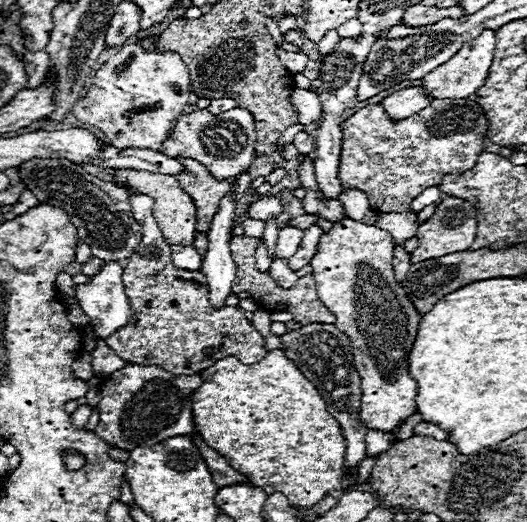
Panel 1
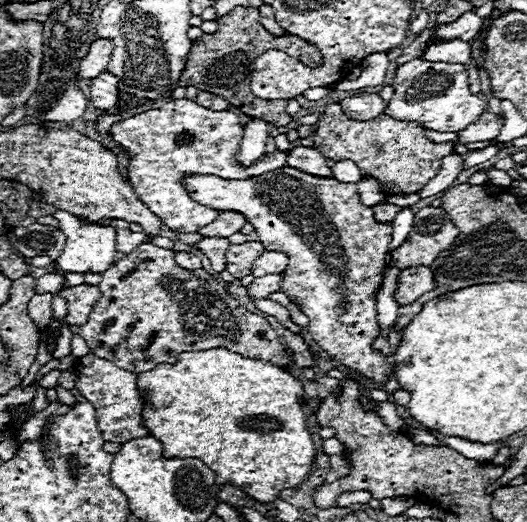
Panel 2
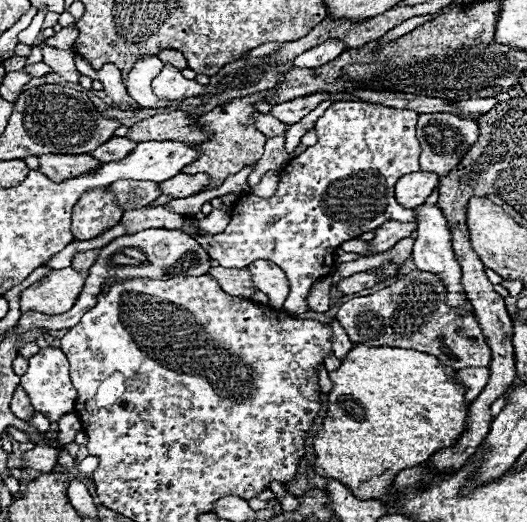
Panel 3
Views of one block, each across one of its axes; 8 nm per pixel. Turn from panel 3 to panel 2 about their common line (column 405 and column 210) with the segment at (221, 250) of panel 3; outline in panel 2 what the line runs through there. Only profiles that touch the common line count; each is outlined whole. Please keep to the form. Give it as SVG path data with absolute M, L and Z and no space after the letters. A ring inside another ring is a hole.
M172 98L160 110L148 110L124 122L118 122L116 126L112 126L112 136L126 152L126 176L136 196L140 196L150 212L160 216L166 228L184 234L196 232L198 228L210 224L212 220L216 220L216 216L220 216L218 210L208 208L188 196L186 188L182 186L184 178L202 174L218 176L224 180L246 180L286 166L286 152L274 150L270 154L264 154L252 166L244 168L236 160L242 138L240 118L230 110L214 112L186 98ZM182 134L190 134L192 142L178 144L176 138Z

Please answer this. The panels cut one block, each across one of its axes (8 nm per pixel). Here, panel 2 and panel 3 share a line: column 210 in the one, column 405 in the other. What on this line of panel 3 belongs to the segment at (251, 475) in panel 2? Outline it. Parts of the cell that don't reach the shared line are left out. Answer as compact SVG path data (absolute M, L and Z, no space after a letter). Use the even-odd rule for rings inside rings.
M356 344L342 360L342 366L336 372L330 372L334 388L328 394L328 416L314 438L314 450L318 456L314 470L324 478L342 482L358 498L394 500L392 483L402 468L414 468L428 462L434 452L454 444L462 430L466 430L470 404L466 404L464 398L466 388L456 384L454 376L454 368L440 364L438 358L426 352L392 346L368 348Z

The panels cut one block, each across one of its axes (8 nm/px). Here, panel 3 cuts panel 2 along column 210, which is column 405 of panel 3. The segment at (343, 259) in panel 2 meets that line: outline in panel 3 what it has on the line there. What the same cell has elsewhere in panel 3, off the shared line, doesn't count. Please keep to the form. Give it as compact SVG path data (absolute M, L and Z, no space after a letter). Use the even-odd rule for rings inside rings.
M414 172L402 176L396 184L396 200L404 208L416 208L426 202L426 198L432 194L436 184L438 184L438 176L430 172Z

